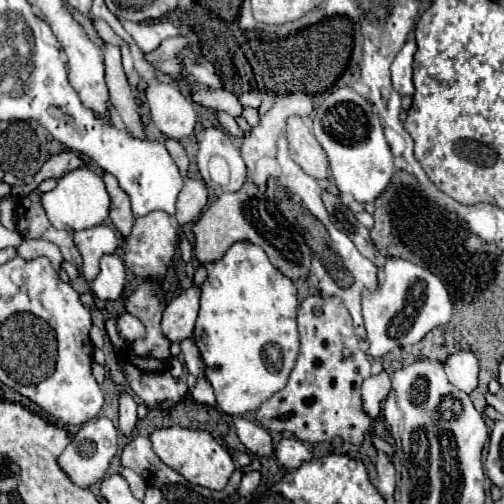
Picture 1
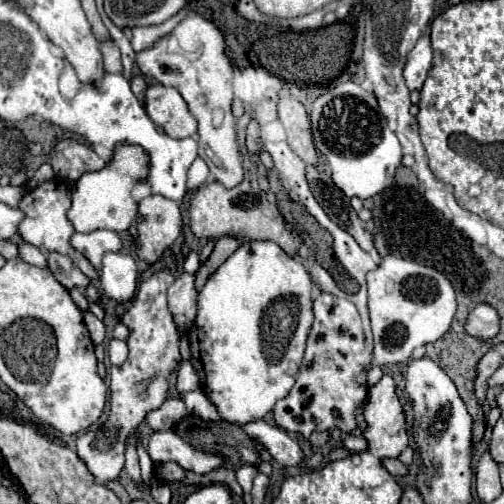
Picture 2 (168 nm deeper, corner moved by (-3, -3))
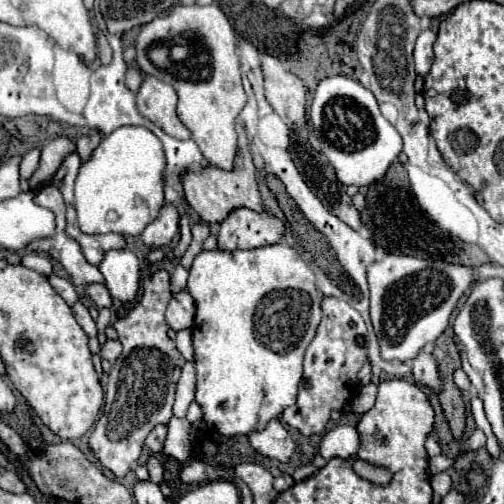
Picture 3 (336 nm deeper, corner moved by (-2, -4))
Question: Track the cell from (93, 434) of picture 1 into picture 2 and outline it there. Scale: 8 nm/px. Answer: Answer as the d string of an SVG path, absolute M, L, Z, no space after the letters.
M161 271L145 279L133 299L133 307L123 315L121 323L131 331L127 337L129 357L123 365L111 367L111 413L109 419L95 431L77 437L77 453L87 463L89 471L95 475L97 483L107 483L119 479L125 465L125 443L133 437L143 423L145 415L159 409L167 399L169 377L181 363L179 355L179 331L175 329L173 317L167 309L167 287L175 281L169 271Z

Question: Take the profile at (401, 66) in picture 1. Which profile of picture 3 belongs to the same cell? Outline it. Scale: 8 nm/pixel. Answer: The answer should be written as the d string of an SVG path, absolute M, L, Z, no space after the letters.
M424 30L416 40L414 64L416 64L418 76L426 76L430 72L430 66L432 66L432 60L434 60L434 52L432 52L434 40L436 40L436 34L432 30Z

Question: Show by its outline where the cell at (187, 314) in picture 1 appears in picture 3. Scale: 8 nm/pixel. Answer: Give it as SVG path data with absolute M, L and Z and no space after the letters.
M240 208L220 224L218 250L234 252L238 248L260 248L266 244L276 244L282 234L284 226L272 214L256 214L248 208Z

